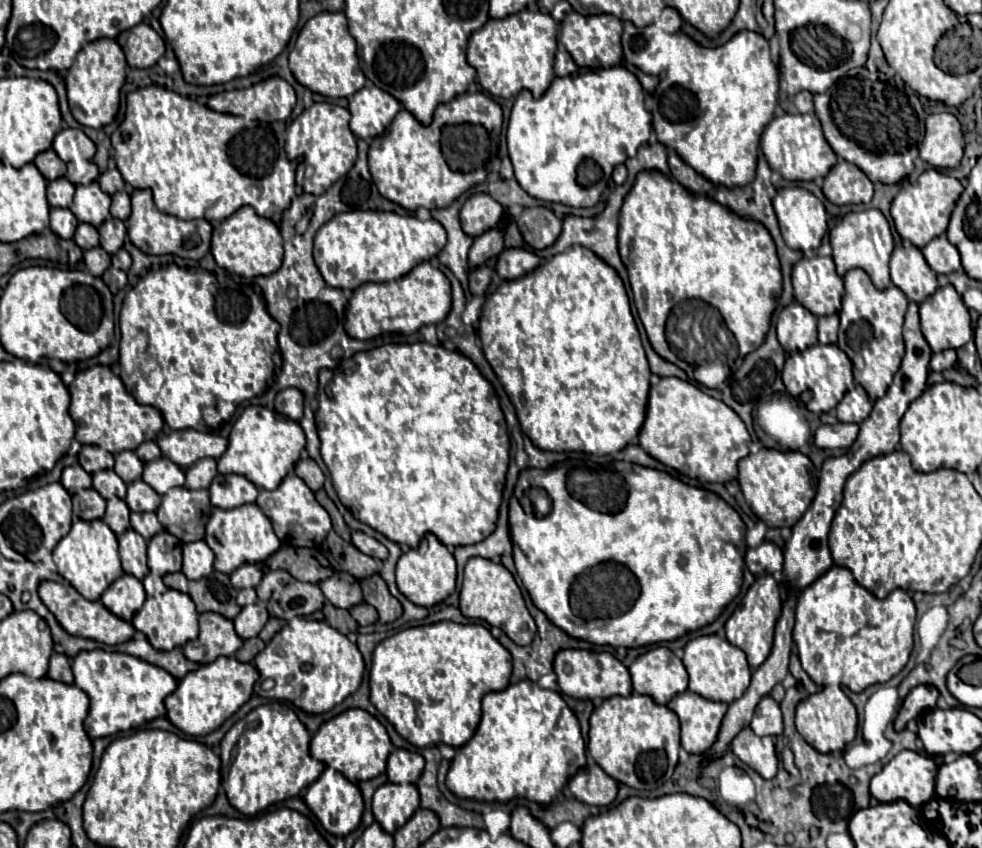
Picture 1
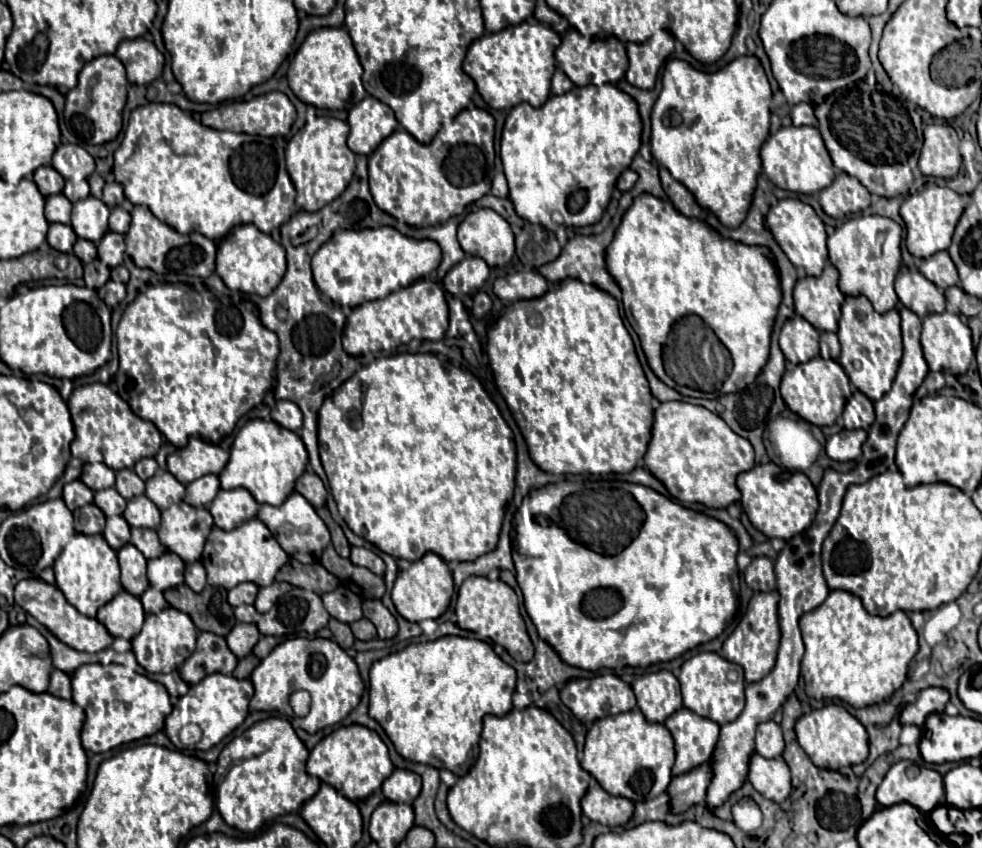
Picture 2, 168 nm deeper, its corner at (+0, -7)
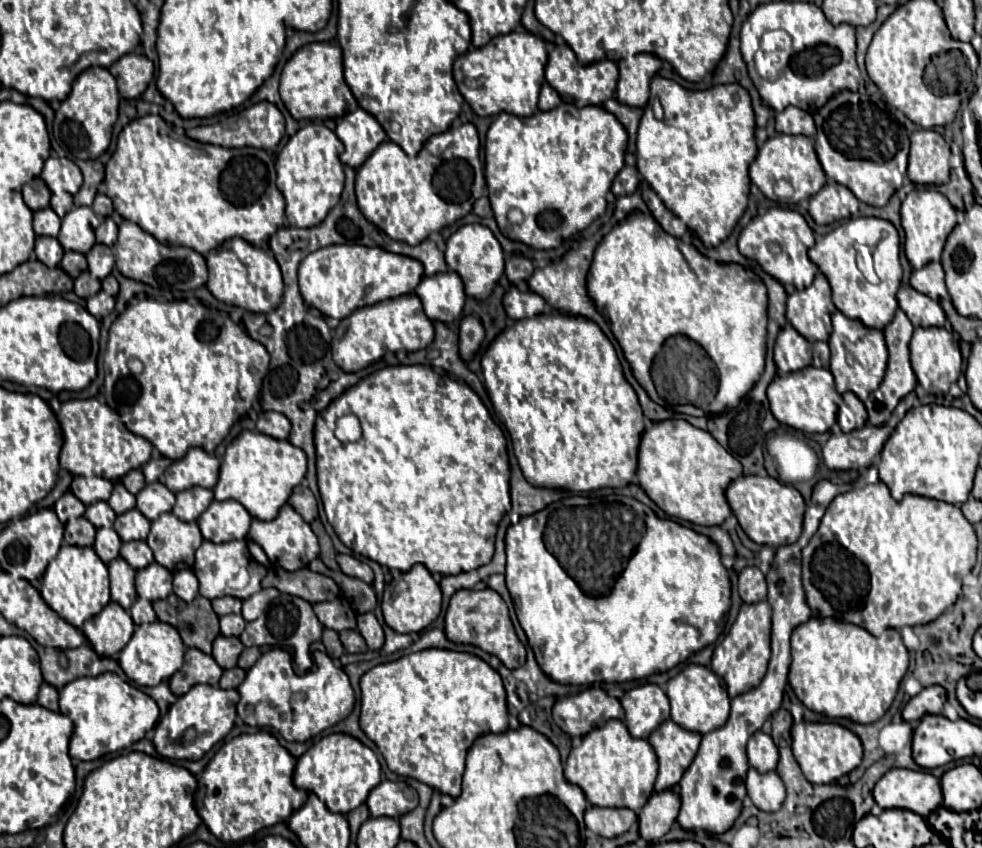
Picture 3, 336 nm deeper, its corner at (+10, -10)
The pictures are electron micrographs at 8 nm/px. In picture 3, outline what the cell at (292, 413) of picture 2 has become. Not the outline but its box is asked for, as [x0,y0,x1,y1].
[256,411,290,439]

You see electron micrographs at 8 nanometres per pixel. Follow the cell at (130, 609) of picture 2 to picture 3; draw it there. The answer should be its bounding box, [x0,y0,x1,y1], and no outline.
[82,601,134,657]

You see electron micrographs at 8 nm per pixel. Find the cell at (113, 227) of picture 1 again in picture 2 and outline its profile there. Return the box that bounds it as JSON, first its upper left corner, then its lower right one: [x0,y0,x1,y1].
[98,232,124,268]

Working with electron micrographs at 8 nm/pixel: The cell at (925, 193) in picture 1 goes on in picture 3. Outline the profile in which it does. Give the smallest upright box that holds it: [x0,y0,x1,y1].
[900,189,956,269]

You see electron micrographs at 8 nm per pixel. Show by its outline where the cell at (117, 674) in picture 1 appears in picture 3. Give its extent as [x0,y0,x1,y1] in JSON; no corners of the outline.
[60,673,158,761]

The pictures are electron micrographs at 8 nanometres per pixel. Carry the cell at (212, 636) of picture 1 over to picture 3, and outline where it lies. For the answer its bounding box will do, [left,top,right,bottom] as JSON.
[168,647,222,695]

